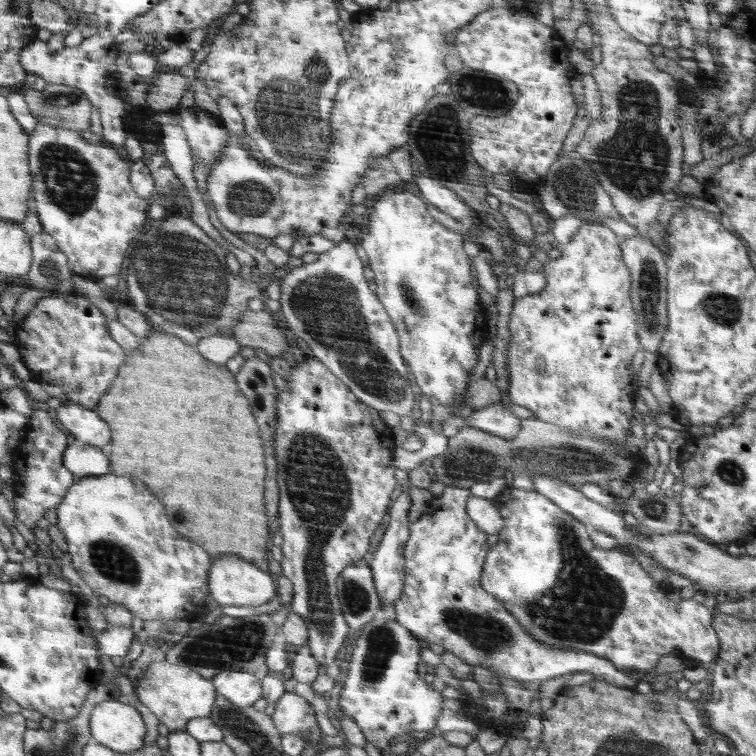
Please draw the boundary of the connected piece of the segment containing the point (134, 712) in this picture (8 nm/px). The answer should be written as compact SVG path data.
M110 699L96 706L91 727L94 741L121 753L133 754L144 744L144 722L134 704Z

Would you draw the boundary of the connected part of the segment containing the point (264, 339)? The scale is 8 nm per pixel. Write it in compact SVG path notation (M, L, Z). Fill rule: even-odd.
M251 308L242 312L240 322L232 330L232 337L250 348L260 348L269 357L280 357L290 348L282 329L276 325L270 312L254 312Z

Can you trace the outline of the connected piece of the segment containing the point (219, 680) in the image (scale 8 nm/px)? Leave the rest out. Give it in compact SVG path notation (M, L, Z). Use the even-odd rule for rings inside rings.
M220 671L213 675L212 680L220 696L227 698L234 706L240 708L252 706L256 700L262 698L260 680L249 672Z

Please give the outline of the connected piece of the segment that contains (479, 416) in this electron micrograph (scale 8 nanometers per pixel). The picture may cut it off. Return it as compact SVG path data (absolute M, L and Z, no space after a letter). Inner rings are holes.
M504 400L501 403L472 411L464 419L466 427L474 428L480 431L489 432L500 436L503 440L511 440L520 427L520 418L504 406Z

